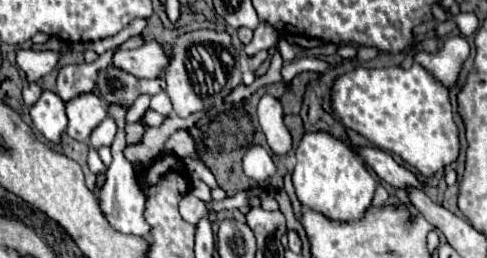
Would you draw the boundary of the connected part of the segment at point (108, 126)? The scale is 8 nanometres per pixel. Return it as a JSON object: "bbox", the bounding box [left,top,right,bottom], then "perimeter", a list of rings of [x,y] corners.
{"bbox":[89,118,117,148],"perimeter":[[[105,118],[105,120],[93,130],[93,134],[91,134],[91,138],[89,138],[89,144],[91,144],[93,148],[111,146],[115,134],[117,134],[117,122],[115,122],[115,118]]]}

